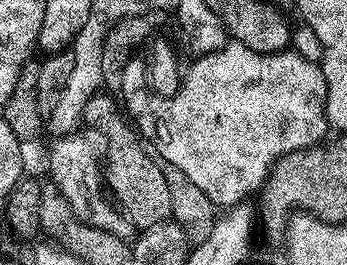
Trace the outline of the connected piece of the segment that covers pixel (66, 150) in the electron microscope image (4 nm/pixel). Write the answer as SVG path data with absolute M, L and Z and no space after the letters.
M85 131L69 133L68 136L53 143L55 145L49 151L49 173L53 176L50 177L52 184L56 185L63 199L67 199L67 203L71 205L73 214L83 223L99 227L116 237L132 238L135 233L133 222L125 218L120 208L112 204L109 206L99 191L103 187L103 145L96 136L93 138L88 135L93 136Z

